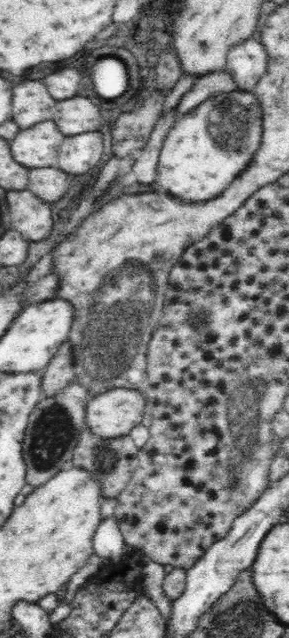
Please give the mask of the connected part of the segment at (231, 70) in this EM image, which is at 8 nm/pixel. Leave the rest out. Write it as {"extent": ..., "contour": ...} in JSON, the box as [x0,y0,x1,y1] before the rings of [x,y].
{"extent":[226,35,268,93],"contour":[[[255,35],[229,51],[226,72],[235,81],[238,91],[253,93],[267,72],[268,61],[266,49]]]}

